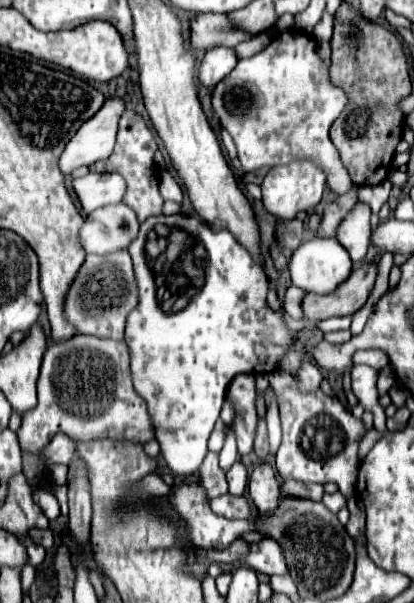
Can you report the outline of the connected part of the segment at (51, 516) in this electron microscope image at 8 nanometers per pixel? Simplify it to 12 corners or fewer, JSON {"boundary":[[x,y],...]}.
{"boundary":[[45,489],[33,491],[33,501],[53,523],[59,517],[59,503]]}

